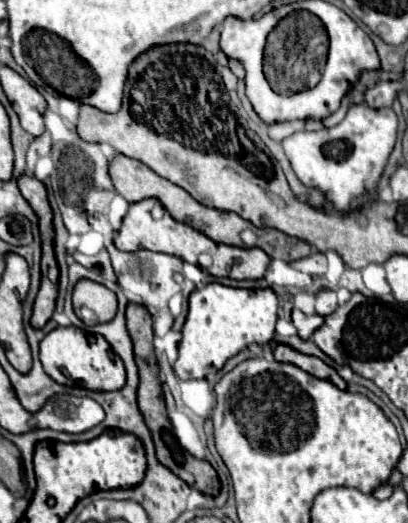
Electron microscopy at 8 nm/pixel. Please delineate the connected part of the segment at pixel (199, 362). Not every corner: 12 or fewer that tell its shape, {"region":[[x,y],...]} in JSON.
{"region":[[207,284],[189,296],[181,380],[217,374],[275,336],[273,290]]}

